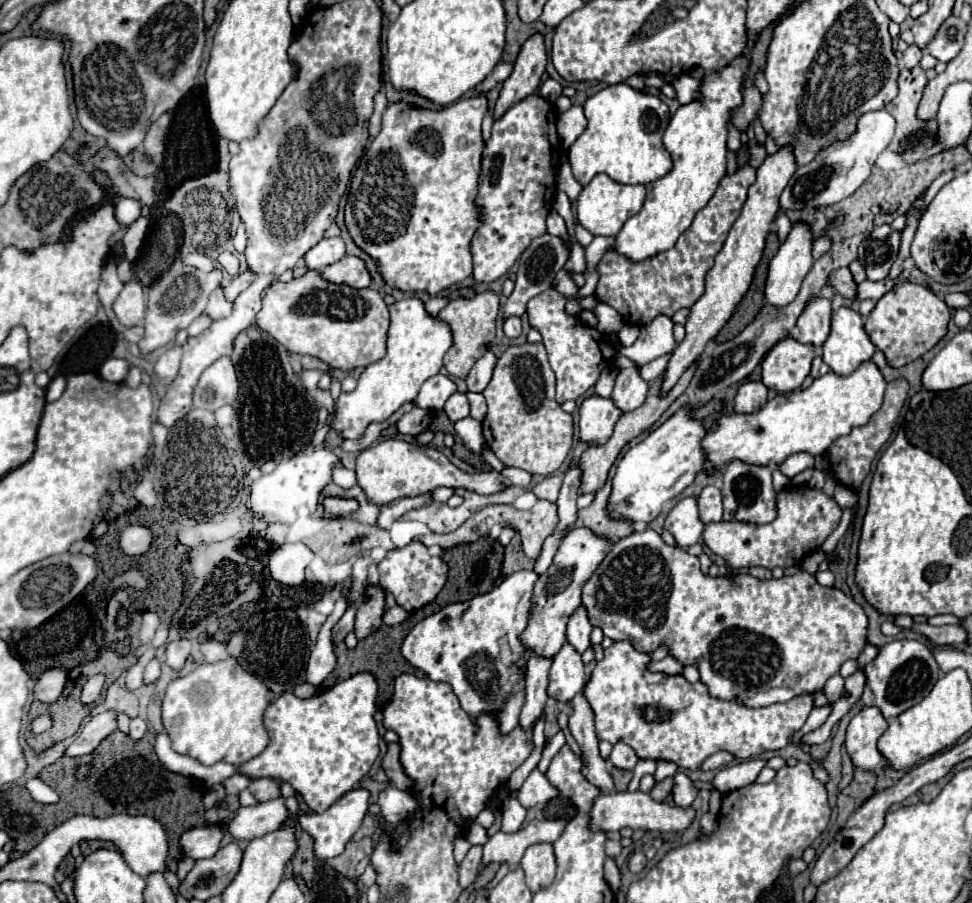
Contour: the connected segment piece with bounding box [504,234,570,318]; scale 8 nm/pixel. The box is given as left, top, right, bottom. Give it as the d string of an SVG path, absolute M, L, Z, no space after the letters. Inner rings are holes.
M544 234L536 238L520 256L518 260L518 272L516 272L516 282L514 282L514 292L508 296L506 306L504 306L504 318L506 316L522 316L526 312L526 302L540 292L548 290L556 278L556 274L564 268L566 260L570 258L570 248L560 236Z

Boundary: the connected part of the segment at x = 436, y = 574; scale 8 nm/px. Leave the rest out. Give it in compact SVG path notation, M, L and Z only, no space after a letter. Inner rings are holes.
M410 542L404 548L390 550L384 560L378 564L380 572L380 586L386 592L392 592L398 606L402 606L408 612L414 612L418 608L424 608L428 602L432 602L438 592L442 590L448 574L448 566L440 556L432 556L428 548L422 542Z

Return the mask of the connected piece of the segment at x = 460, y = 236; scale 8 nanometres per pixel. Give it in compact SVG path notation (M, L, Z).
M484 94L480 96L470 96L462 98L450 106L444 106L442 110L426 110L426 108L416 108L406 102L394 102L386 108L382 116L382 130L380 134L372 140L370 148L364 152L350 184L350 194L346 202L346 228L352 236L352 240L374 260L380 262L380 272L384 280L400 288L404 292L430 292L438 294L444 288L448 288L454 282L462 282L466 276L472 274L472 254L470 254L470 238L474 236L474 230L482 226L480 220L480 206L476 204L478 198L478 178L480 178L480 160L482 160L482 150L484 150L484 140L482 140L482 118L488 112L488 100Z

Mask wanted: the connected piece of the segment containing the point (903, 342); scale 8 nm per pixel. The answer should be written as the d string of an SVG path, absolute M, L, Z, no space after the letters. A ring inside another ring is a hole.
M906 282L902 286L892 288L876 302L876 308L866 318L864 328L872 344L884 352L890 366L898 368L934 348L948 334L948 322L950 310L940 296L932 294L928 288L920 284Z

